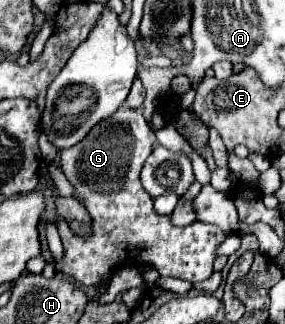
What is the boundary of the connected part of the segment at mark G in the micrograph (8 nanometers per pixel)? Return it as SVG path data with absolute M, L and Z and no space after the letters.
M120 107L112 117L98 123L86 135L86 139L82 139L78 145L62 151L62 171L68 177L68 181L76 187L78 195L84 197L84 205L92 217L94 233L92 233L92 237L82 239L68 229L68 223L62 217L58 217L58 231L62 235L62 245L64 245L64 259L62 259L62 263L56 263L56 271L72 275L78 283L88 285L88 287L104 281L112 269L118 269L124 265L138 265L138 263L150 263L152 267L158 269L158 273L162 277L178 277L178 279L190 281L190 283L204 281L212 275L216 245L222 243L226 237L222 233L222 229L218 229L214 225L200 223L200 221L194 221L186 227L174 227L168 217L160 217L154 213L154 207L152 207L154 201L140 185L140 169L142 169L146 157L150 157L150 153L154 149L154 141L156 141L154 131L146 123L142 111Z

